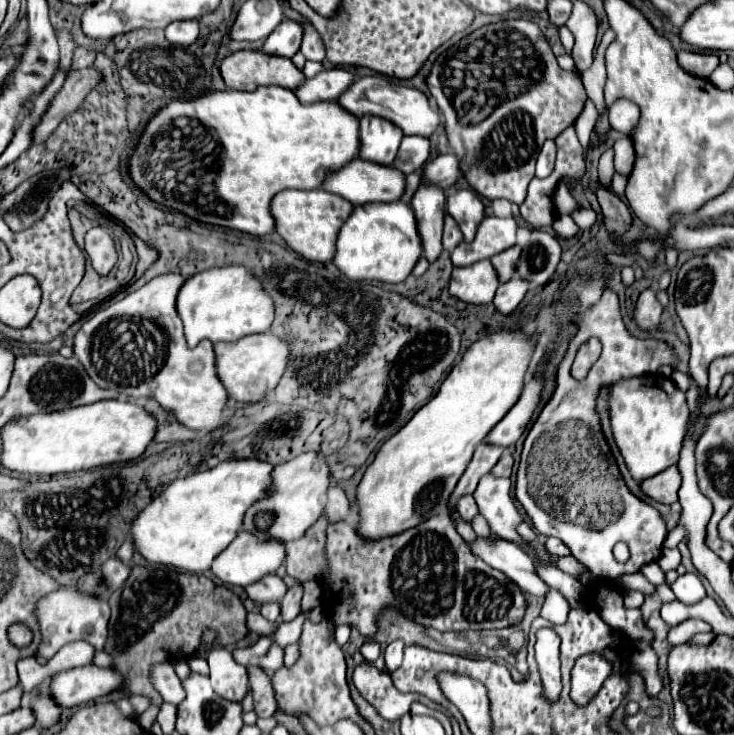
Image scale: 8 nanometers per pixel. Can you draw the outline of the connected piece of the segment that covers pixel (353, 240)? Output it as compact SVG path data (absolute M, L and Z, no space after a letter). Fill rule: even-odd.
M403 201L357 205L337 235L333 265L353 281L401 283L421 257L415 213Z

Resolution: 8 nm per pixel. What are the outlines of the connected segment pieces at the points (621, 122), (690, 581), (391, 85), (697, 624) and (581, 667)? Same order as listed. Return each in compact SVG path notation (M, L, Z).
M627 99L615 101L607 111L609 111L611 127L615 131L625 133L625 135L629 135L631 129L635 127L635 123L639 121L639 107L633 101L627 101Z
M685 573L679 575L675 583L669 585L671 591L675 593L675 597L683 603L697 603L705 597L705 587L701 583L699 577L695 577L695 573Z
M379 74L355 79L351 87L347 87L341 97L337 97L337 103L341 103L341 107L345 107L351 115L357 115L357 119L361 119L361 115L377 115L381 119L389 119L403 131L403 135L429 137L437 129L437 125L443 123L441 113L437 109L431 109L429 99L421 91L393 82Z
M687 619L687 621L671 627L667 637L669 637L669 643L671 643L671 645L681 645L681 643L685 643L689 637L693 637L695 633L705 633L707 629L711 629L711 627L709 627L705 621L701 621L701 619Z
M595 653L579 657L571 671L571 701L577 705L587 705L597 695L609 673L611 665L603 657Z

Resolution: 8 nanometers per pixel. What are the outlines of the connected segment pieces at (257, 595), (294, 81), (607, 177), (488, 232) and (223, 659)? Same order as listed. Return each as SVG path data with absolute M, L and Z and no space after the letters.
M265 575L265 579L259 579L257 583L251 583L249 587L245 587L245 591L255 603L263 605L263 603L279 601L285 595L287 585L277 575Z
M243 49L227 55L219 71L225 85L239 91L253 91L259 85L281 85L293 91L305 79L303 71L299 71L291 59L273 57L253 49Z
M610 148L602 154L598 164L598 181L608 188L611 186L611 181L615 173L613 157L614 152Z
M485 217L479 227L477 235L471 243L459 243L457 249L451 253L451 261L455 267L473 265L481 259L491 259L493 255L509 249L515 245L515 231L517 223L513 217Z
M215 647L207 653L207 663L213 691L227 701L241 703L247 693L249 679L247 669L235 661L233 651L227 647Z

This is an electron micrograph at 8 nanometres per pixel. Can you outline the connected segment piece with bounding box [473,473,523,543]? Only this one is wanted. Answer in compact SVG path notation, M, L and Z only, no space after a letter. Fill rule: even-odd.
M487 473L481 477L473 497L477 501L479 513L485 517L491 531L507 541L517 543L519 533L515 531L515 527L523 519L511 499L511 479Z

